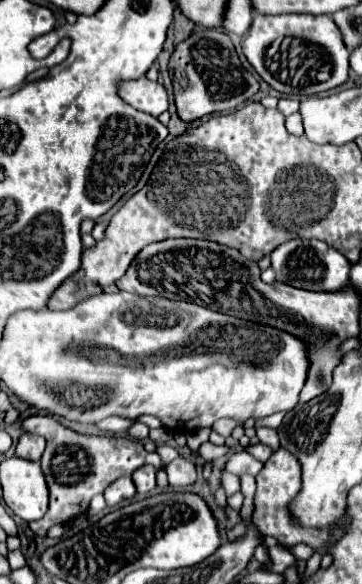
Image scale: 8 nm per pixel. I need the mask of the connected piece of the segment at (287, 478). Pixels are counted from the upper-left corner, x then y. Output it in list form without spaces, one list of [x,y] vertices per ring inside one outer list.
[[[278,449],[276,453],[272,453],[272,457],[264,463],[264,469],[256,475],[256,511],[254,511],[254,525],[258,527],[258,531],[262,531],[262,535],[272,535],[278,539],[280,545],[294,545],[294,543],[306,543],[314,549],[318,549],[330,535],[330,529],[304,529],[298,527],[290,521],[288,515],[288,503],[294,499],[294,495],[300,491],[300,465],[298,461],[286,451],[286,449]]]

